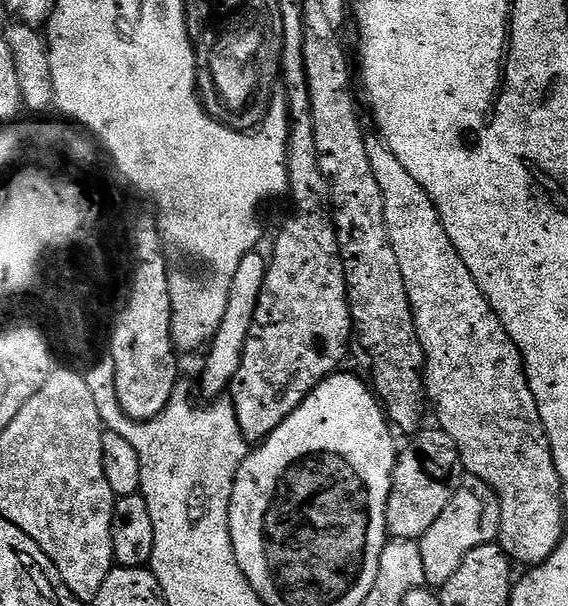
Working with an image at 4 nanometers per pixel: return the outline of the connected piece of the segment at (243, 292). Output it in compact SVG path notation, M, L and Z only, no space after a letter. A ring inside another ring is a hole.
M255 250L249 252L244 258L240 258L240 266L236 266L236 274L228 277L224 318L220 322L220 330L216 330L213 340L208 345L208 351L205 353L205 355L207 354L206 373L202 376L202 388L210 395L207 397L217 397L220 393L229 389L230 381L233 380L240 364L242 347L246 341L248 330L254 321L256 306L262 293L268 267L267 257L265 255L261 256L260 252Z

